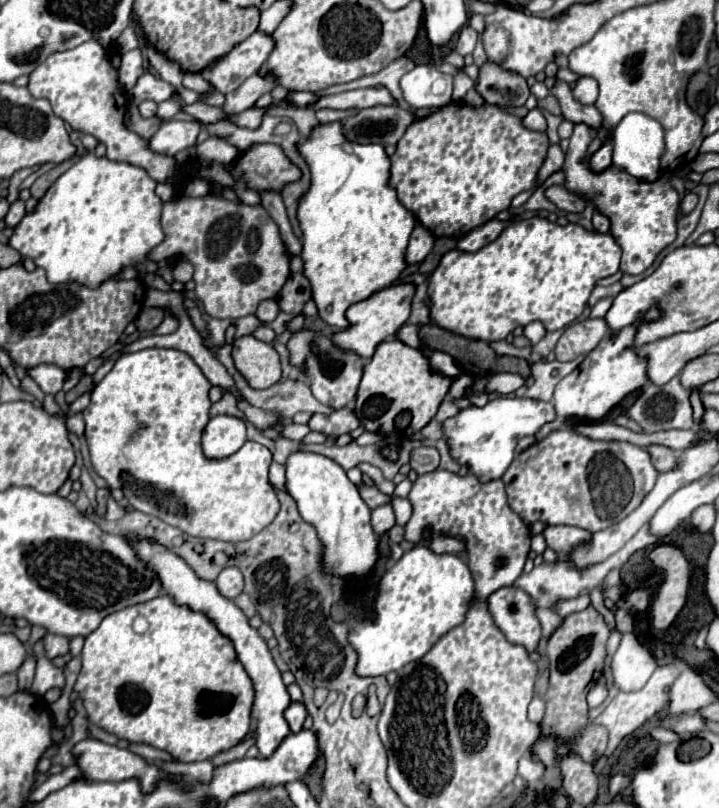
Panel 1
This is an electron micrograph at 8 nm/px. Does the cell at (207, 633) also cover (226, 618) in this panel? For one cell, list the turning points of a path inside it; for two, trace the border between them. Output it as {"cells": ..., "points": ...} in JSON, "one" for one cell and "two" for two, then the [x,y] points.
{"cells":"two","points":[[169,595],[175,604],[206,614],[209,620],[219,629],[219,632],[231,641],[239,662],[243,664],[247,672]]}

